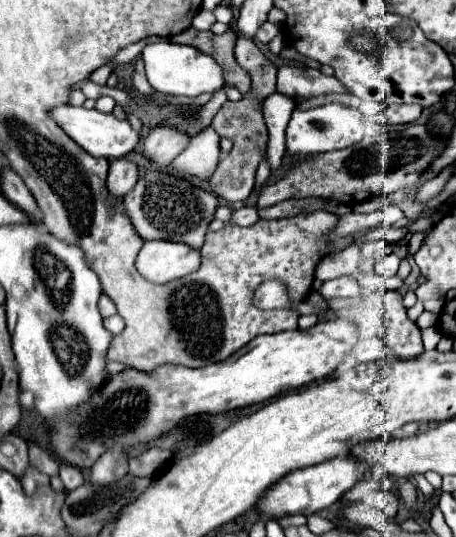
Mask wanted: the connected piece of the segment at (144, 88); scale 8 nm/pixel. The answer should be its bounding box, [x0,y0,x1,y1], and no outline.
[130,59,152,97]

